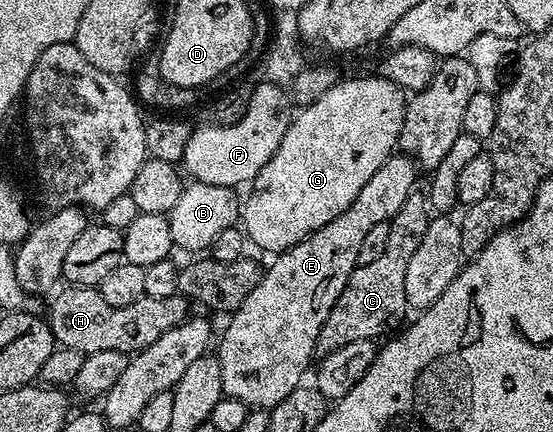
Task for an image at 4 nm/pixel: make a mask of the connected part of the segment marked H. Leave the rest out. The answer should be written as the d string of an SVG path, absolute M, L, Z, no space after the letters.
M67 285L65 289L59 289L50 302L50 331L59 347L67 346L84 356L92 352L113 350L133 356L148 348L148 344L156 344L156 340L160 340L164 332L176 328L188 317L188 302L180 293L174 294L168 300L145 297L136 300L136 304L112 308L112 304L108 304L108 300L104 300L104 296L95 287Z

